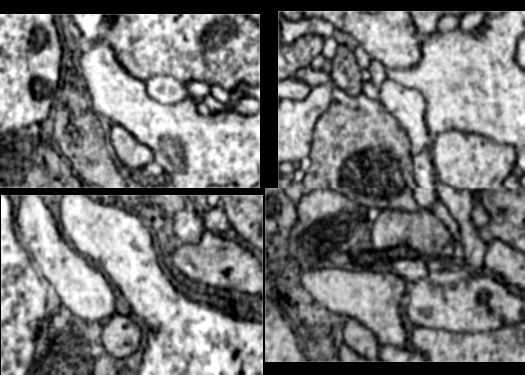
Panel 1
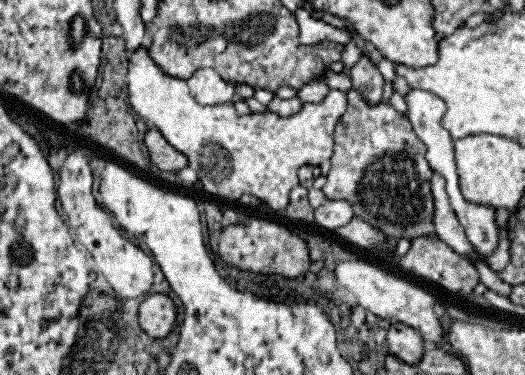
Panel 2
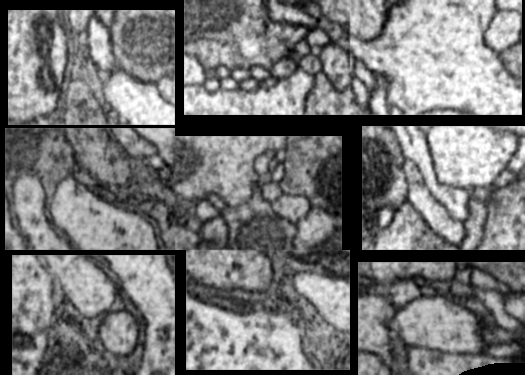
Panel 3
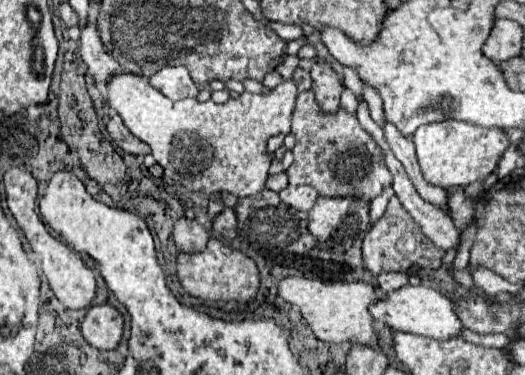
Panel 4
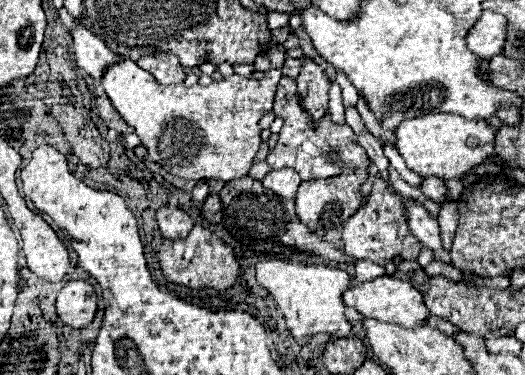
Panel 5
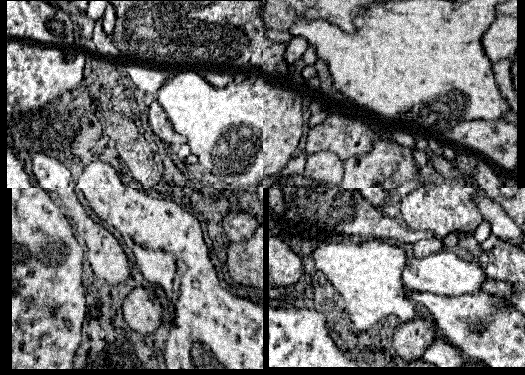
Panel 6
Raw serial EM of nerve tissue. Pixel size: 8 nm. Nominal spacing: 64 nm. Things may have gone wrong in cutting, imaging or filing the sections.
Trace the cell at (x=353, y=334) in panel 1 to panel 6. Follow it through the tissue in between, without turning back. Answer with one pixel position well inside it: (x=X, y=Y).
(x=412, y=339)

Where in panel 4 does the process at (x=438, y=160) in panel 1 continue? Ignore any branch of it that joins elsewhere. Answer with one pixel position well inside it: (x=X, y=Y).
(x=453, y=154)

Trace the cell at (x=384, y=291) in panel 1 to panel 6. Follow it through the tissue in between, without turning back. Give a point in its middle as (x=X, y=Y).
(x=368, y=275)

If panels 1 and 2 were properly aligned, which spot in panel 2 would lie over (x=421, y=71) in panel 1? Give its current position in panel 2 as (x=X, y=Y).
(x=444, y=75)

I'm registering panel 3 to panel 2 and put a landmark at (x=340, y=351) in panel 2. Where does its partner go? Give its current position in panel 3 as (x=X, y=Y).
(x=307, y=358)

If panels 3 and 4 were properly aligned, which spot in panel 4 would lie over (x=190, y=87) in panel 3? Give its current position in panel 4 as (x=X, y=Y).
(x=181, y=98)

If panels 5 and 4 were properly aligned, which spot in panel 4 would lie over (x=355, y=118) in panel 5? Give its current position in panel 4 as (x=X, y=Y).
(x=368, y=129)

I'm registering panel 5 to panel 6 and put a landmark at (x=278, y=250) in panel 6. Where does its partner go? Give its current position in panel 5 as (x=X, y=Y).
(x=217, y=257)

